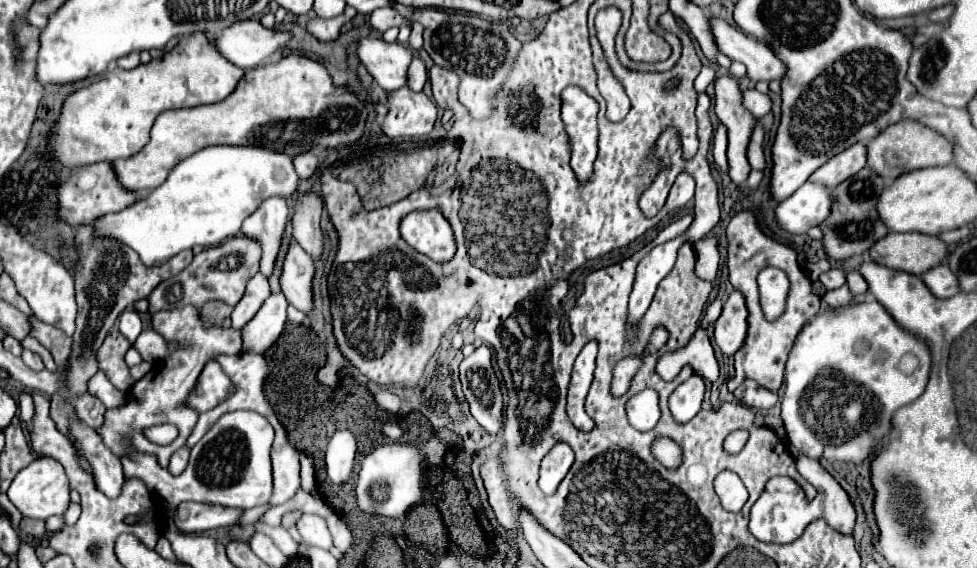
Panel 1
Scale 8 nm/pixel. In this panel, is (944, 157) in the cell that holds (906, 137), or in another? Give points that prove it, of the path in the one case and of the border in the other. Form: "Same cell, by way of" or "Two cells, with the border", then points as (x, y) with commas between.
Same cell, by way of (925, 141)

